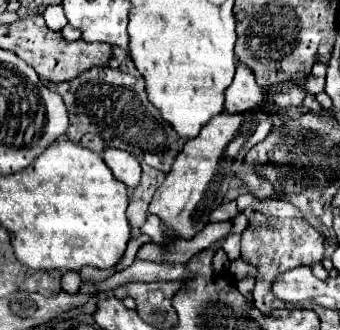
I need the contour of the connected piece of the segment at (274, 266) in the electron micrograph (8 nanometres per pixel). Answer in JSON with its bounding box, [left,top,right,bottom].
[242,212,324,314]

